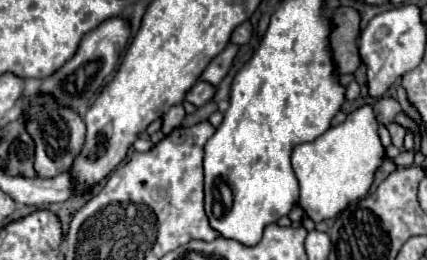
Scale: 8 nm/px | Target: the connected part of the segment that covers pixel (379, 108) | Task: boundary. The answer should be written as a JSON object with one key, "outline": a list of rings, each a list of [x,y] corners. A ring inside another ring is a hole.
{"outline":[[[382,97],[374,103],[374,113],[376,113],[376,119],[382,123],[382,125],[390,125],[394,123],[394,117],[400,113],[400,105],[396,99],[390,99],[390,97]]]}

